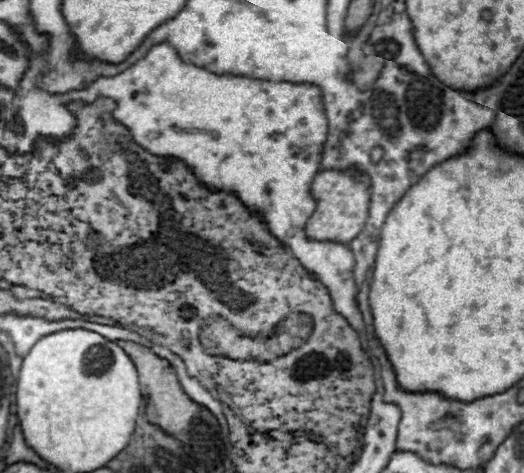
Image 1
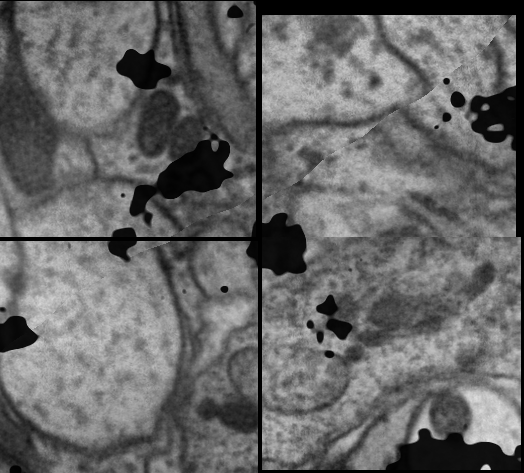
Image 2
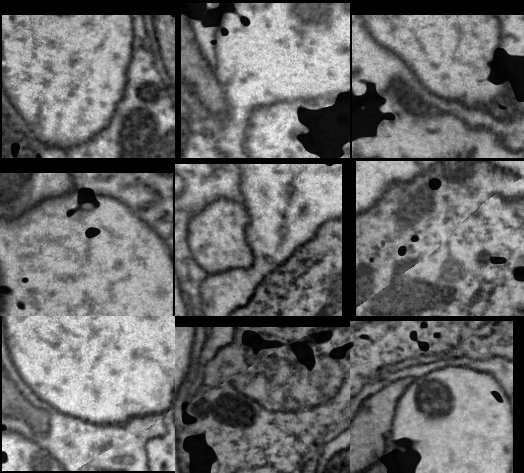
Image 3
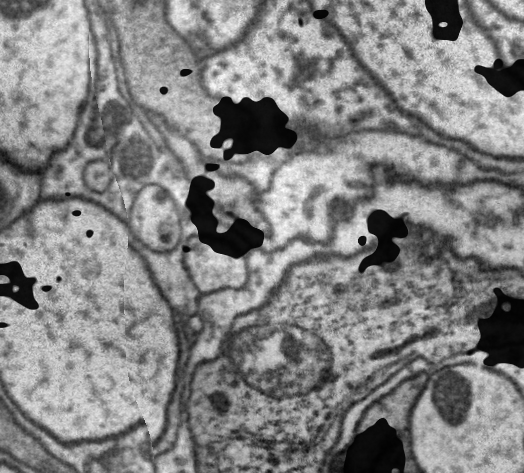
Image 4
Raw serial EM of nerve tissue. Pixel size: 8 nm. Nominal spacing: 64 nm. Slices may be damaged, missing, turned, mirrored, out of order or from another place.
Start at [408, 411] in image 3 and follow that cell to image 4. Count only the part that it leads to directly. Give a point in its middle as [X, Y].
[469, 432]

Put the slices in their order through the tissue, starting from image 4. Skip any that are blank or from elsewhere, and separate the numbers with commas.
4, 2, 3, 1

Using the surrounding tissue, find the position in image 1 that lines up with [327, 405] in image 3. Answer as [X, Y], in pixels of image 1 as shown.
[214, 365]

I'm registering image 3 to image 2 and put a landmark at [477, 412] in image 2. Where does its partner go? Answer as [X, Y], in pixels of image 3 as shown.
[462, 399]

